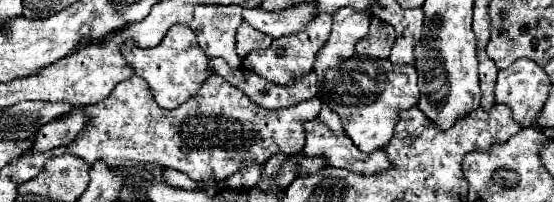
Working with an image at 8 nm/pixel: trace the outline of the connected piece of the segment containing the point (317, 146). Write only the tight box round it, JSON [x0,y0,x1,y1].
[303,119,391,175]

